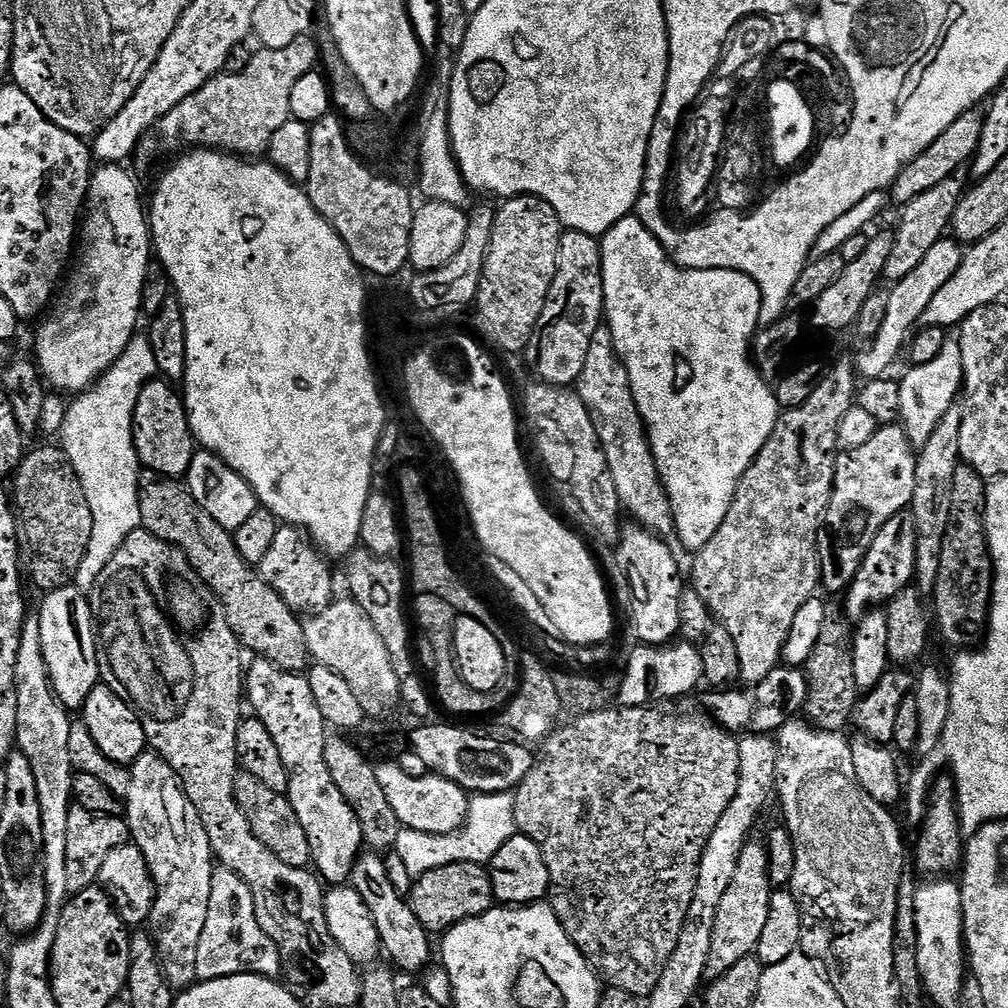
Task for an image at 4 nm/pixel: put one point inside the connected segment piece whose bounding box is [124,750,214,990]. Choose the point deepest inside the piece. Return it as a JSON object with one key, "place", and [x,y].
{"place":[162,822]}

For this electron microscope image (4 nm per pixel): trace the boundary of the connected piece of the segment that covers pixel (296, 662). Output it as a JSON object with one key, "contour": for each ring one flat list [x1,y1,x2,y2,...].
{"contour":[[141,471,138,506,140,527,162,538,162,542,170,542,187,558,199,583,213,597,216,595,220,599,217,600,218,607,226,614,230,630,234,630,249,653,256,652,252,654,274,662,274,666,287,672,307,673,310,657,304,620,262,579,253,565,244,561,242,554,238,554,232,532,218,526,218,522,214,522,214,518,210,518,210,514,198,506,180,480,172,480,157,472]]}

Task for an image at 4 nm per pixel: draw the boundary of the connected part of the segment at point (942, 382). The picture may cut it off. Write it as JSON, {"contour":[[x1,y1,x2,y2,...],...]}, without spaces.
{"contour":[[950,338,932,361,912,364,909,369,909,372,900,380,902,410,899,423,913,449,919,450,926,446,930,434,934,434,938,422,942,422,946,410,953,408,961,395,964,386,964,371,962,370,962,350,959,339]]}

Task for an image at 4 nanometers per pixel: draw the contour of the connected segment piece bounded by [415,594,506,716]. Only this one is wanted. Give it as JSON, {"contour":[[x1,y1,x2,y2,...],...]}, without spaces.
{"contour":[[419,594,415,599,416,620,420,623,420,628,424,631,424,636,428,639,429,646,432,647,432,676,436,679,434,696,438,701,439,707,441,704,446,711,453,712,456,716,484,716,487,712,499,713,506,703,505,697,500,697,500,694,496,692,479,692,470,686,466,686,466,682,460,676,460,671,456,668,456,655,454,654,454,626,458,615,456,608,450,606,450,602,442,602,442,598,434,598,434,594]]}

